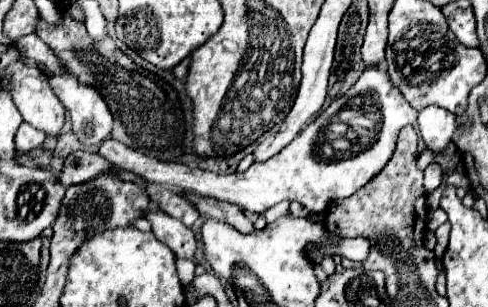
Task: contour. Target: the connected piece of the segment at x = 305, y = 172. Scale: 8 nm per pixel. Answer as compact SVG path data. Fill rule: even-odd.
M369 67L345 95L335 99L315 121L307 125L305 131L301 131L283 151L279 151L279 155L261 163L253 163L247 171L219 175L205 169L191 169L181 163L165 163L143 155L141 151L135 151L111 137L99 145L97 153L109 163L117 165L119 171L129 171L163 189L195 191L203 197L235 203L241 209L253 213L265 213L269 207L285 199L299 201L311 213L317 213L325 211L329 203L351 197L363 185L367 185L367 181L375 177L393 155L399 131L415 121L417 111L403 99L399 89L391 83L387 71L381 67ZM339 117L341 123L349 123L349 135L333 135L333 123L337 123Z

